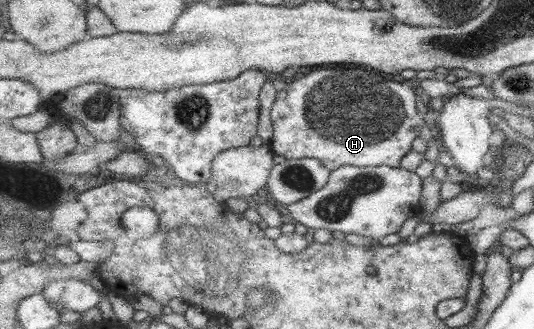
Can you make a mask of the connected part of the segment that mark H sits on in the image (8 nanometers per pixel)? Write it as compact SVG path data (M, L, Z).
M345 63L339 64L339 66L333 66L333 68L325 68L325 66L324 68L317 68L304 77L294 80L290 85L287 85L285 89L277 93L276 101L271 108L273 137L271 138L270 143L272 149L276 155L283 156L285 159L318 158L331 170L337 170L338 168L346 167L347 165L360 167L387 165L393 168L399 168L402 166L403 158L413 151L415 139L424 135L424 131L428 129L427 122L419 118L415 95L416 92L412 86L407 86L405 82L393 82L393 80L387 80L384 73L371 67L359 66L353 68L353 66L347 66L347 63Z

